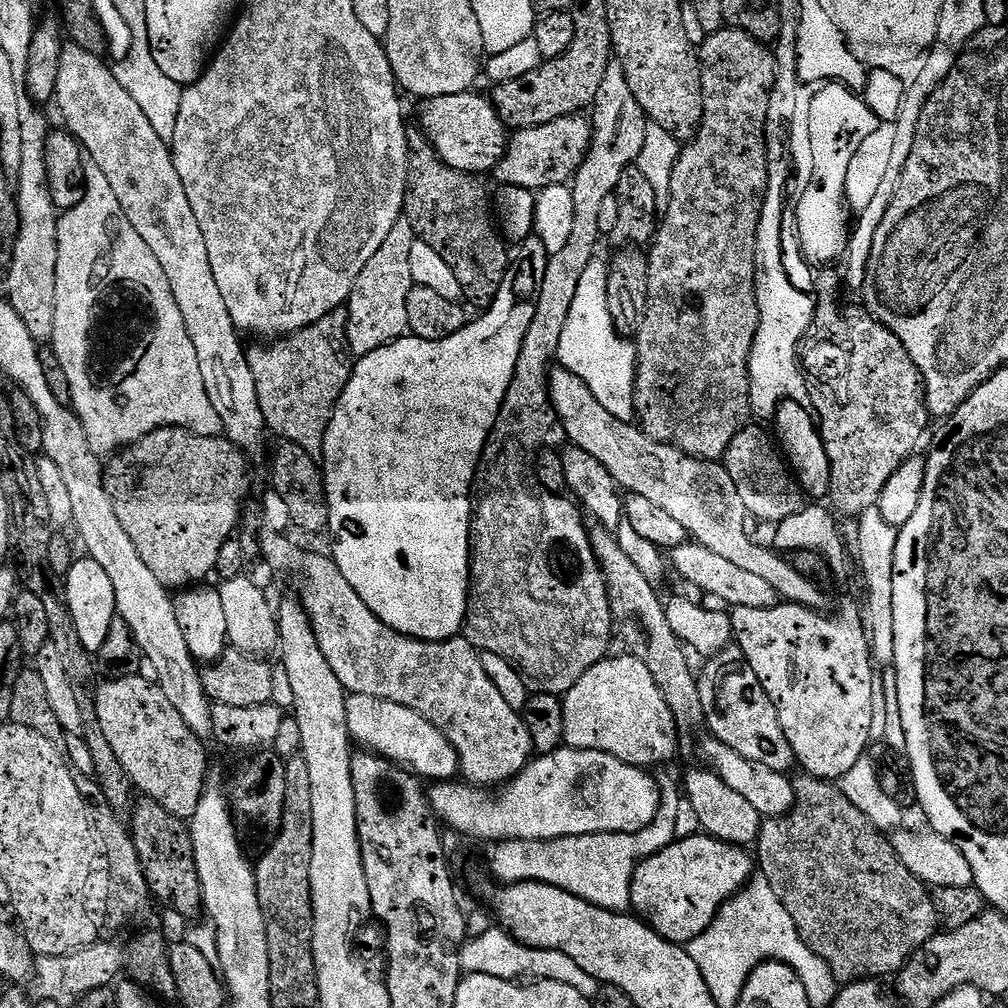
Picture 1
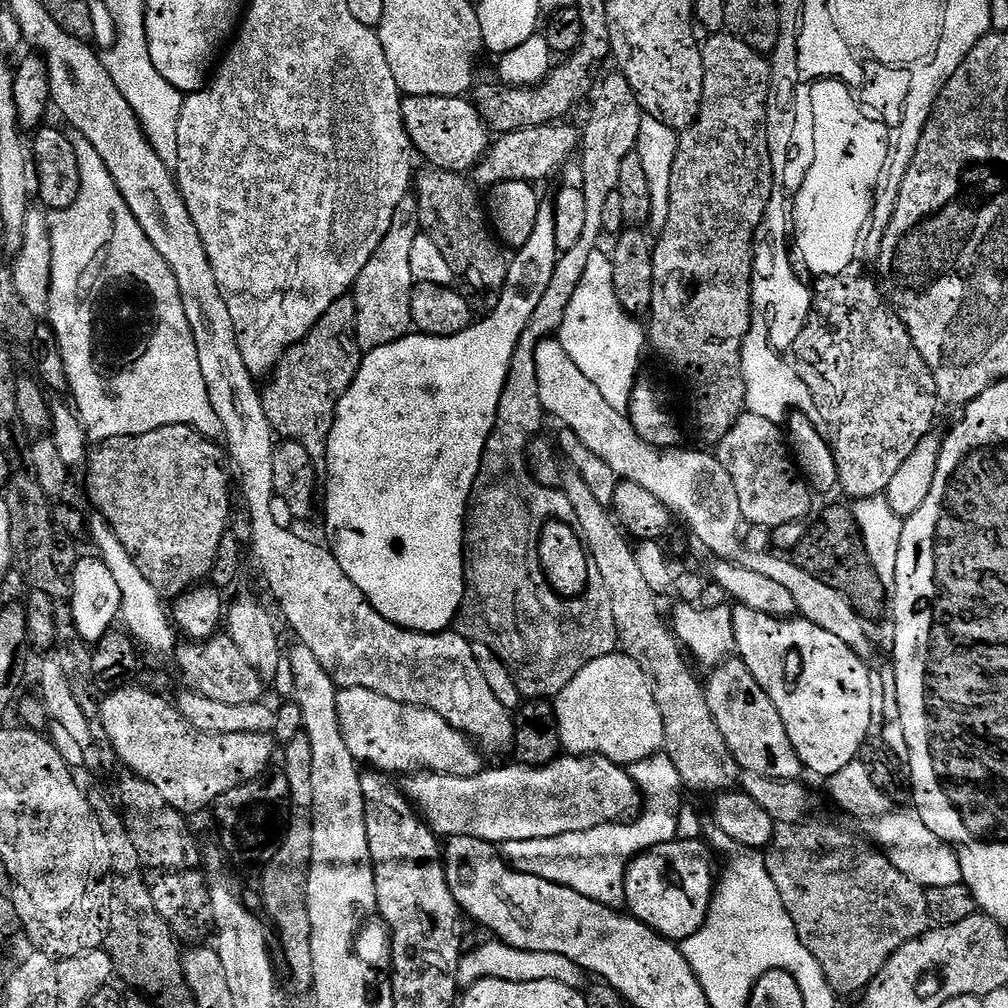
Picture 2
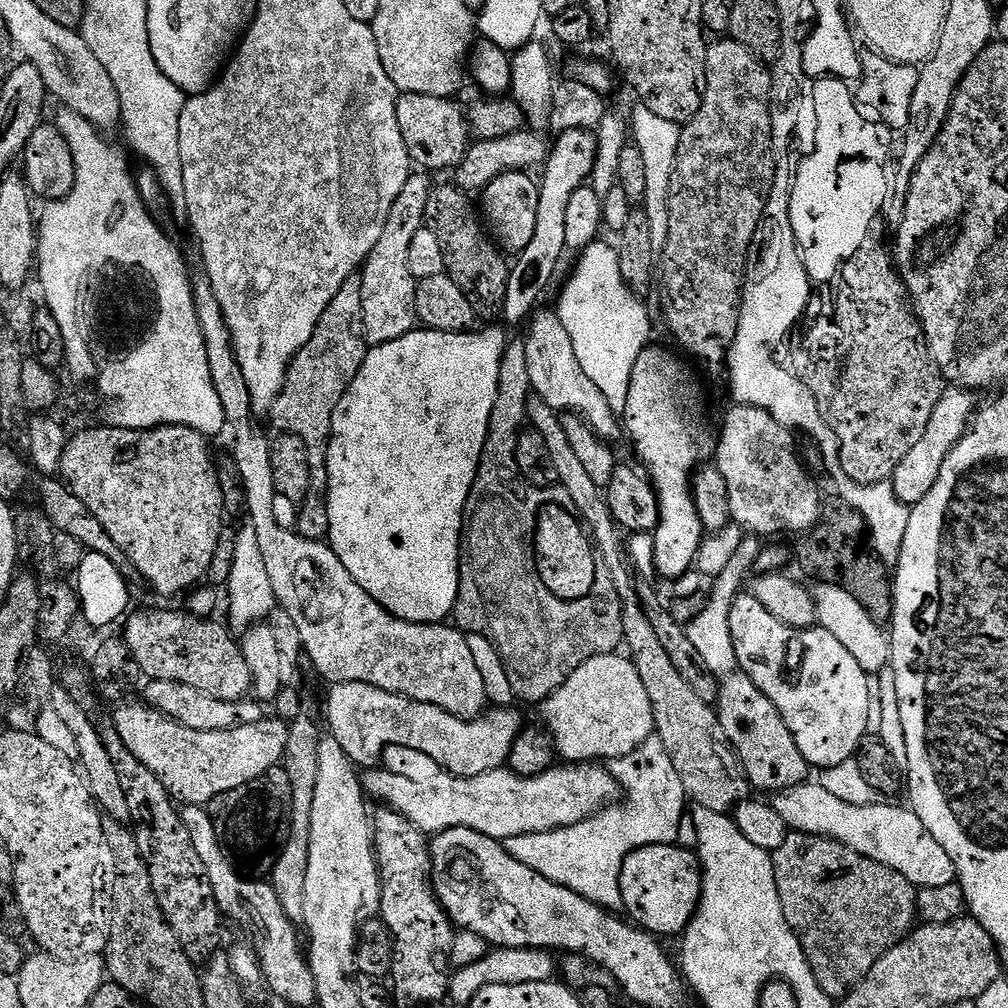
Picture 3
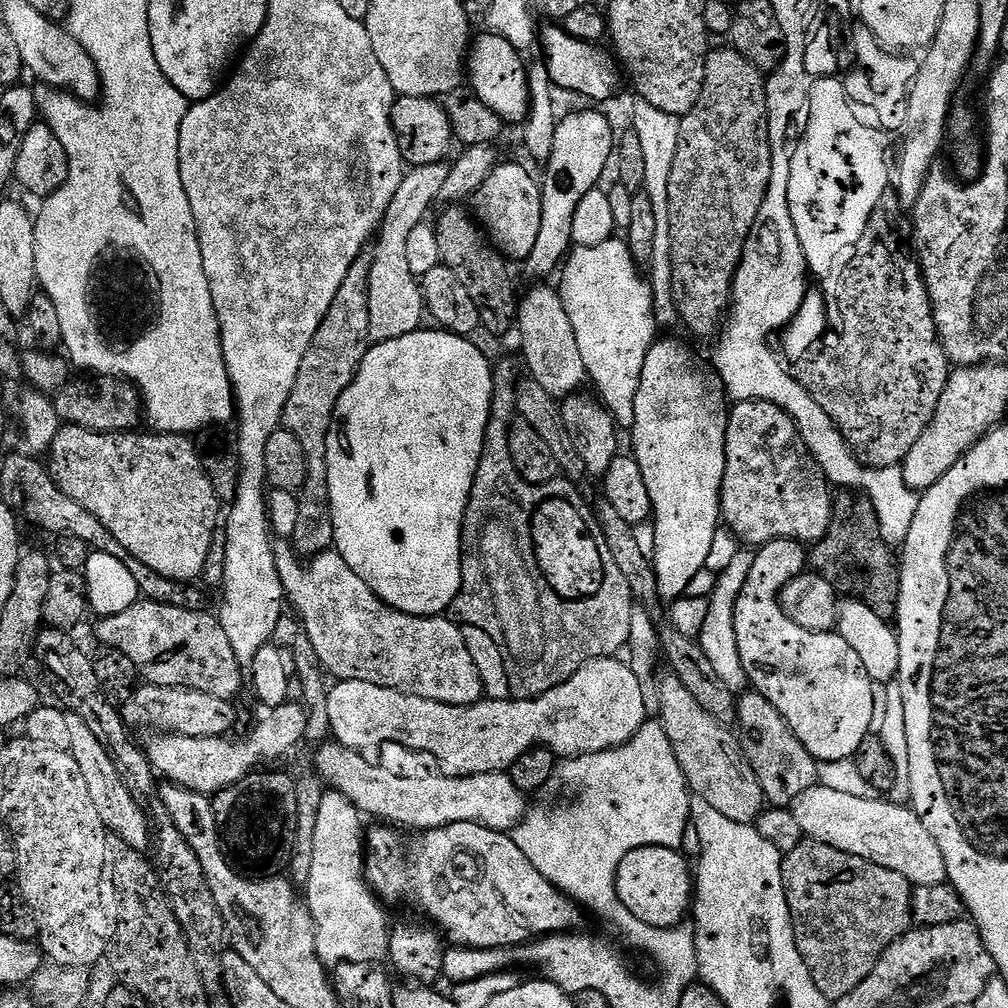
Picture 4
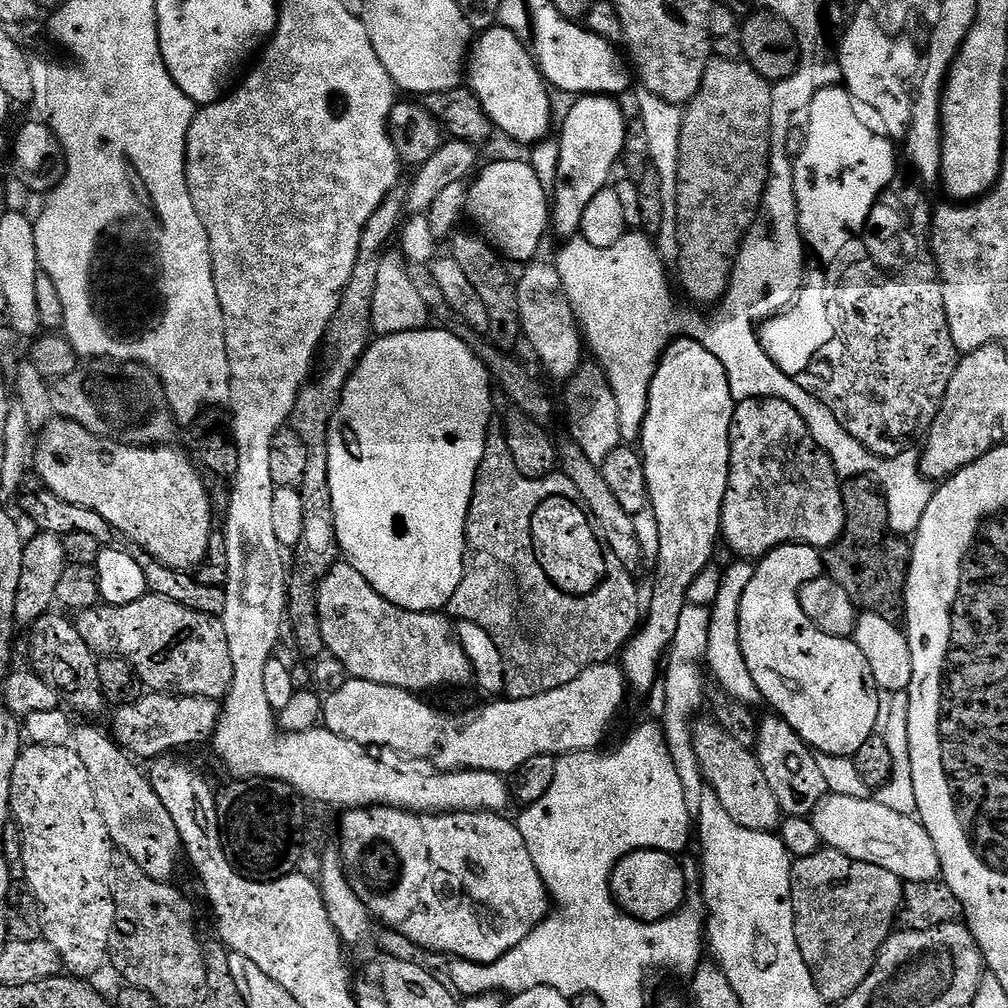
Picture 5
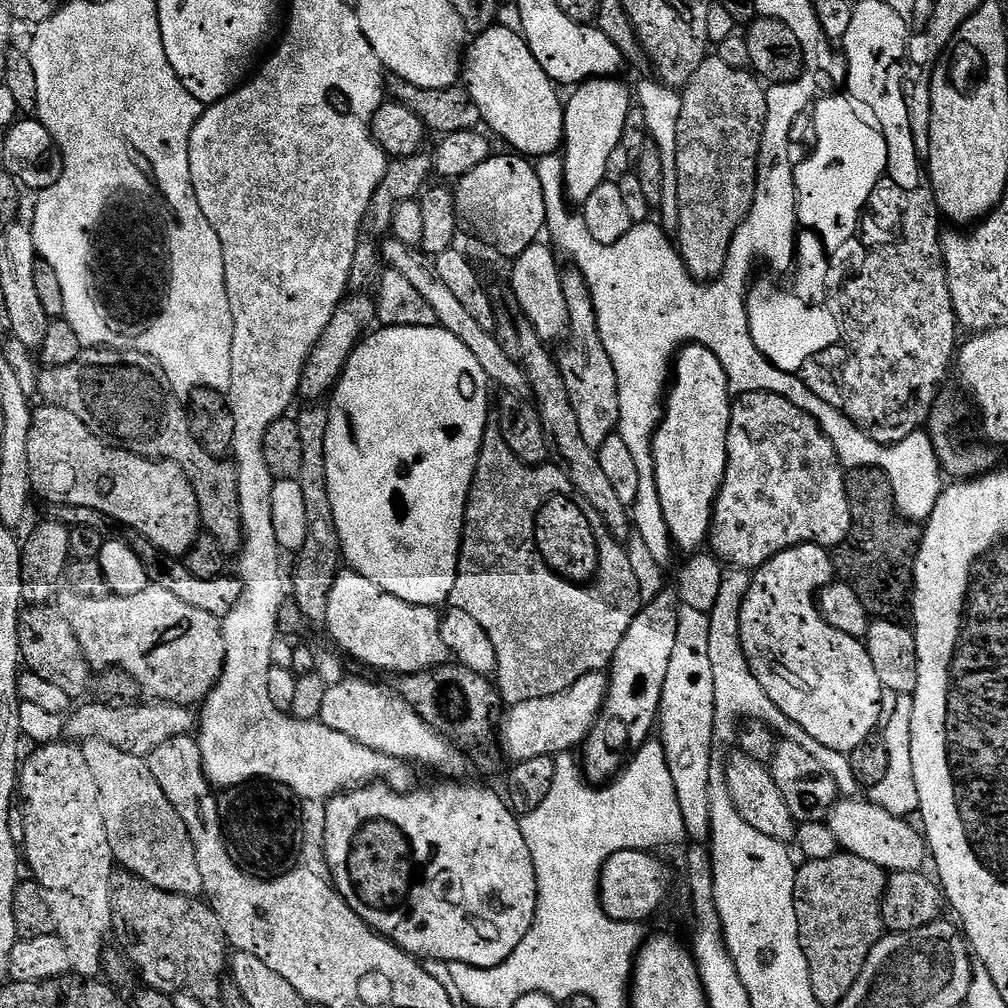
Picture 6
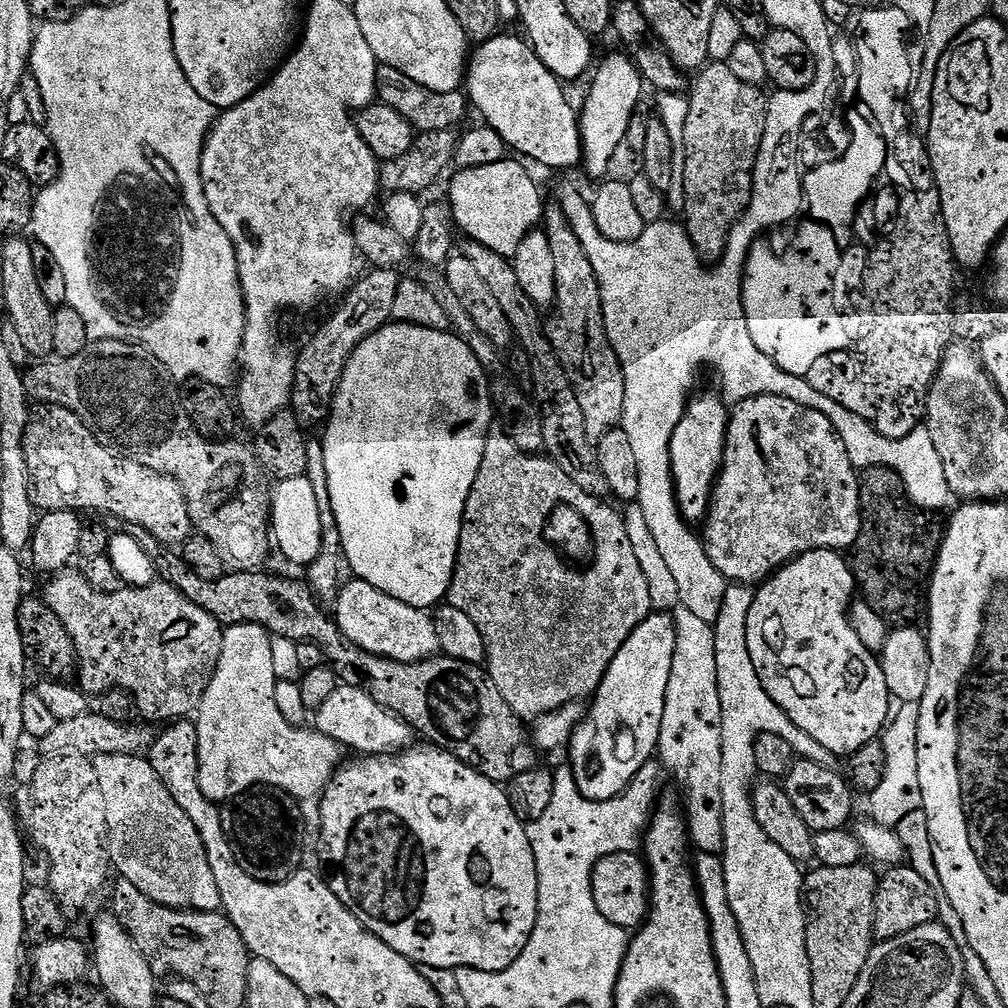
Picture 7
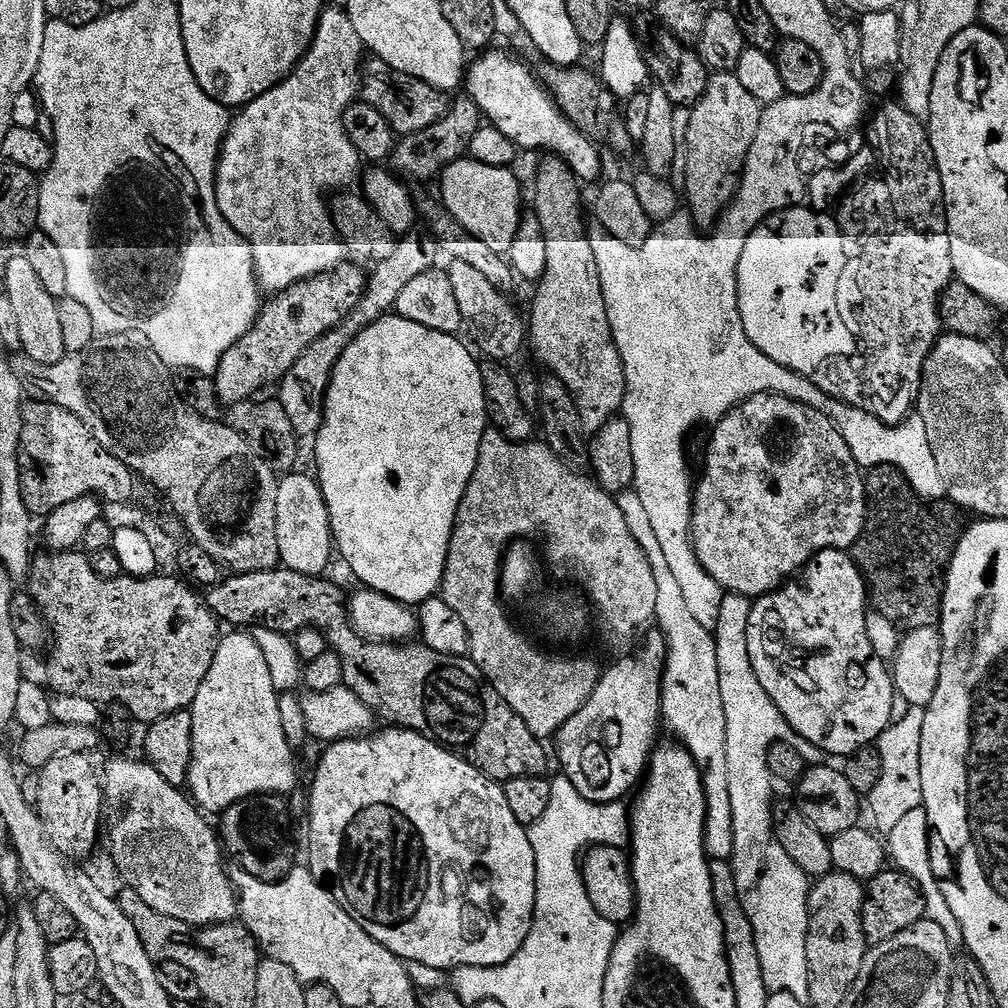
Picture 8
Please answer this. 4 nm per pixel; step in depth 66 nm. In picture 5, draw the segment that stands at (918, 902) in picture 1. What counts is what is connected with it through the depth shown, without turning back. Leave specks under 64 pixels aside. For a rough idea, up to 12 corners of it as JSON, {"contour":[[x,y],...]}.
{"contour":[[827,846],[792,865],[798,950],[829,1005],[870,974],[905,881]]}

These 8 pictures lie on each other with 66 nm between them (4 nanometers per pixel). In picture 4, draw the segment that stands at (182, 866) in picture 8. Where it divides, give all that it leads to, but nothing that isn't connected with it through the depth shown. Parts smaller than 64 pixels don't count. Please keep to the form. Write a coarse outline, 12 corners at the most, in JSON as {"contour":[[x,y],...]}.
{"contour":[[69,714],[68,751],[102,822],[134,850],[150,817],[102,742]]}

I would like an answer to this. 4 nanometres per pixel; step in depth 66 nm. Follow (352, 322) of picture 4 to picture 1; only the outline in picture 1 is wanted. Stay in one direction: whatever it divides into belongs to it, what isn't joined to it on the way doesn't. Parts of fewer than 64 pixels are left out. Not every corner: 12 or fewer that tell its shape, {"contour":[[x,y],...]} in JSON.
{"contour":[[348,310],[247,349],[269,433],[323,457]]}

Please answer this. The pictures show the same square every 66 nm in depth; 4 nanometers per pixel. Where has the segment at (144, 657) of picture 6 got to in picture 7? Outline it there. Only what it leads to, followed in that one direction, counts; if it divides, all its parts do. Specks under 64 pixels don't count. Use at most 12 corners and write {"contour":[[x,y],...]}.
{"contour":[[55,573],[42,599],[88,694],[148,722],[191,717],[223,625],[169,584],[100,592]]}

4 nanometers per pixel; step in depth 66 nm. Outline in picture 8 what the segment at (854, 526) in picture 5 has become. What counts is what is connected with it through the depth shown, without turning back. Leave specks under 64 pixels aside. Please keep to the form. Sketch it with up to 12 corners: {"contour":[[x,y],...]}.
{"contour":[[891,464],[867,469],[852,553],[873,609],[936,628],[962,535]]}

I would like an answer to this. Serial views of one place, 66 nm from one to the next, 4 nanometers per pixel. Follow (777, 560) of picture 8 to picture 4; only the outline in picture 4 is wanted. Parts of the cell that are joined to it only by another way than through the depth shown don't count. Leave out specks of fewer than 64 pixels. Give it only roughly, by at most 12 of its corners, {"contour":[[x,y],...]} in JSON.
{"contour":[[731,405],[723,523],[821,540],[833,489],[786,410]]}

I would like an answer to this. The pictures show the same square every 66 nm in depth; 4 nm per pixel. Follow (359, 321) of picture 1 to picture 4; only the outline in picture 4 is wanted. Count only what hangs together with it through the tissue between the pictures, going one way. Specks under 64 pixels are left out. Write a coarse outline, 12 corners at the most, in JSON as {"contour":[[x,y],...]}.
{"contour":[[447,163],[405,171],[374,240],[370,338],[421,331],[406,238],[429,219]]}

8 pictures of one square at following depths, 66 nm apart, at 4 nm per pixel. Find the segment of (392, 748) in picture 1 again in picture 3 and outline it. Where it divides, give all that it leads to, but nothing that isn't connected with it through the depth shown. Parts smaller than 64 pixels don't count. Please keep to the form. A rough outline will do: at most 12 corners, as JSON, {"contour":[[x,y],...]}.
{"contour":[[366,682],[322,704],[352,763],[421,752],[451,776],[507,765],[512,708],[463,720]]}

